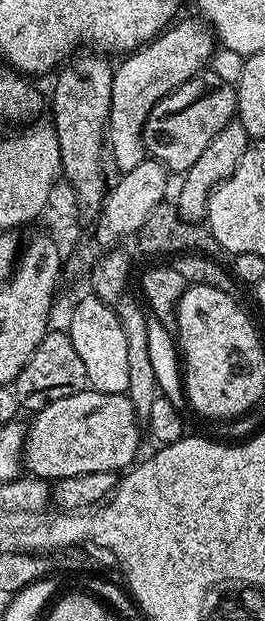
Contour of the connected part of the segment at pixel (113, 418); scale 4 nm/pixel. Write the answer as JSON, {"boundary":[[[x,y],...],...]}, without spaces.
{"boundary":[[[88,387],[76,395],[68,395],[68,399],[48,403],[43,409],[37,410],[33,417],[34,426],[31,424],[26,434],[24,465],[33,476],[51,483],[72,475],[88,475],[88,471],[126,471],[139,456],[138,444],[142,441],[142,433],[138,430],[140,418],[125,393],[98,393]]]}

